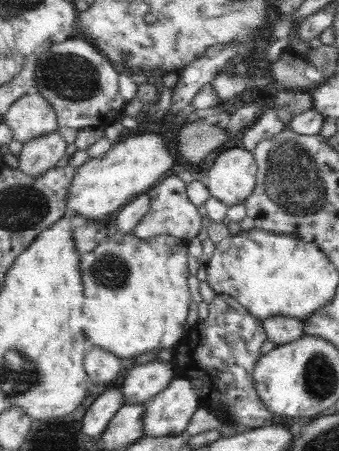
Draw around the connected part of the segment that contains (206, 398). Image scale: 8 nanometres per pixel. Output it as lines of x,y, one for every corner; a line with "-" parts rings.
215,295
213,301
208,304
208,314
202,322
196,323
198,332
198,344
194,348
186,348
188,362
180,360
180,344
173,348
172,364
175,366
177,376
187,378
193,386
195,393
199,396
200,405
210,407
215,414
223,412
225,422
243,424
248,429
258,428
262,425
274,422
273,414
262,404
253,387
253,364
259,359
260,345
266,340
261,322
252,316
243,306
240,306
228,295

